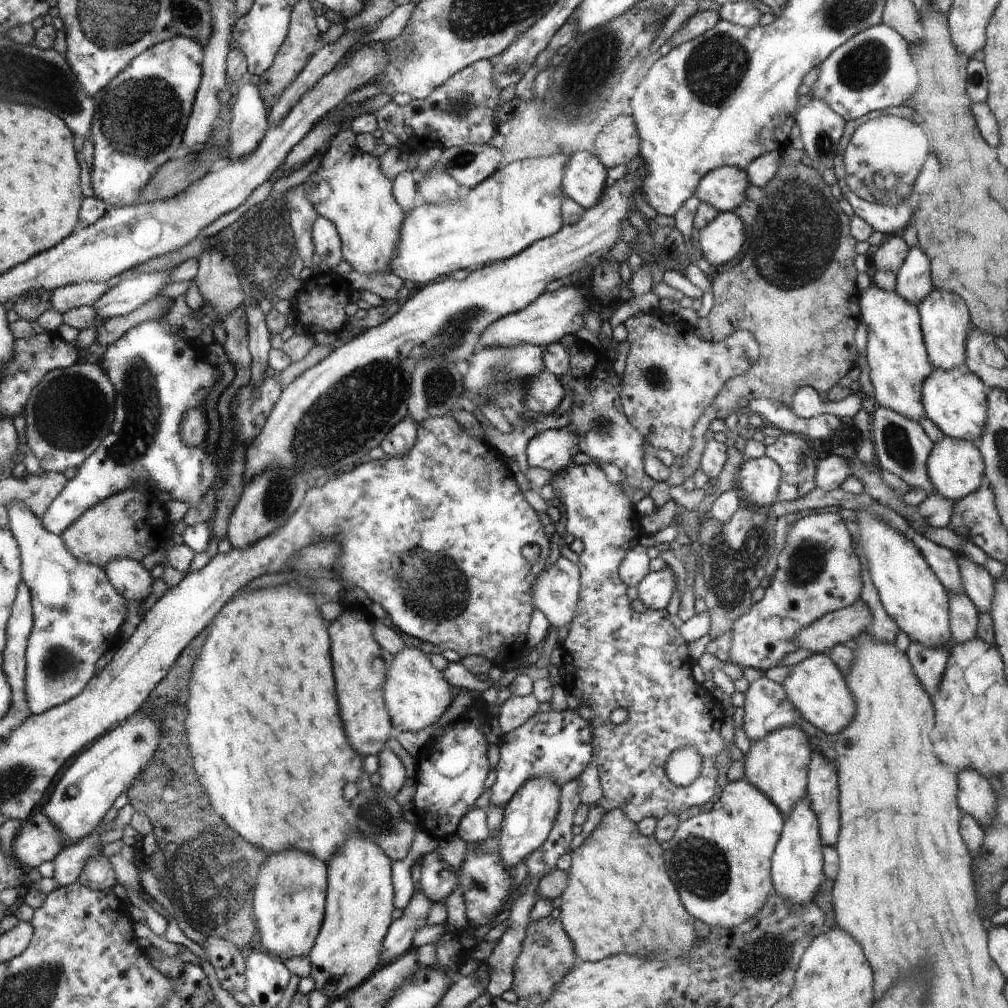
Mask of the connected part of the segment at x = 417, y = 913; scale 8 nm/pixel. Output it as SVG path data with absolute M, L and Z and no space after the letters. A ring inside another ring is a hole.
M416 884L416 892L413 894L410 904L403 910L403 915L393 922L389 935L382 945L382 957L386 961L394 961L410 951L412 938L419 927L425 926L428 912L432 908L432 900L426 898L422 892L422 886Z

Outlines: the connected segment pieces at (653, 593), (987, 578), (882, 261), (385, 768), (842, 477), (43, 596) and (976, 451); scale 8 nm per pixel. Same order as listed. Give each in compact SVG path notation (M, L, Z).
M670 567L659 571L650 571L636 586L638 588L638 604L641 608L666 609L674 590L677 577Z
M966 560L957 562L964 584L964 593L979 612L990 612L994 600L994 579L985 566Z
M901 234L886 235L882 245L872 250L870 256L872 267L882 272L896 274L906 260L909 247Z
M386 748L378 754L379 768L377 770L378 780L382 792L388 796L396 796L406 780L406 769L399 756L391 748Z
M832 455L817 463L814 482L816 487L824 492L841 487L851 476L852 470L848 466L848 457L846 455Z
M24 506L8 507L9 526L14 531L22 548L23 575L32 589L34 607L34 632L30 636L30 646L26 652L28 666L28 704L36 715L50 712L57 706L62 706L74 698L78 698L89 687L90 681L97 675L96 666L112 648L119 649L118 636L128 618L129 600L122 596L105 568L88 564L74 556L63 536L50 532L30 508Z
M944 435L930 452L928 466L932 486L942 497L951 501L964 499L971 492L977 491L984 480L986 481L984 457L977 443L973 441L958 440Z

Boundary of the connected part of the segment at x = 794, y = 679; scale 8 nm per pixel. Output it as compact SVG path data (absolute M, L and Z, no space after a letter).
M826 652L813 653L810 658L795 664L790 676L781 684L786 698L798 708L804 721L830 736L844 732L857 715L857 701L846 684L845 675Z

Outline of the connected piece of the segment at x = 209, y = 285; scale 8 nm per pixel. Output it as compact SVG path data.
M216 246L201 256L196 281L206 302L215 309L215 318L219 321L224 321L248 301L234 264L224 254L224 250Z

